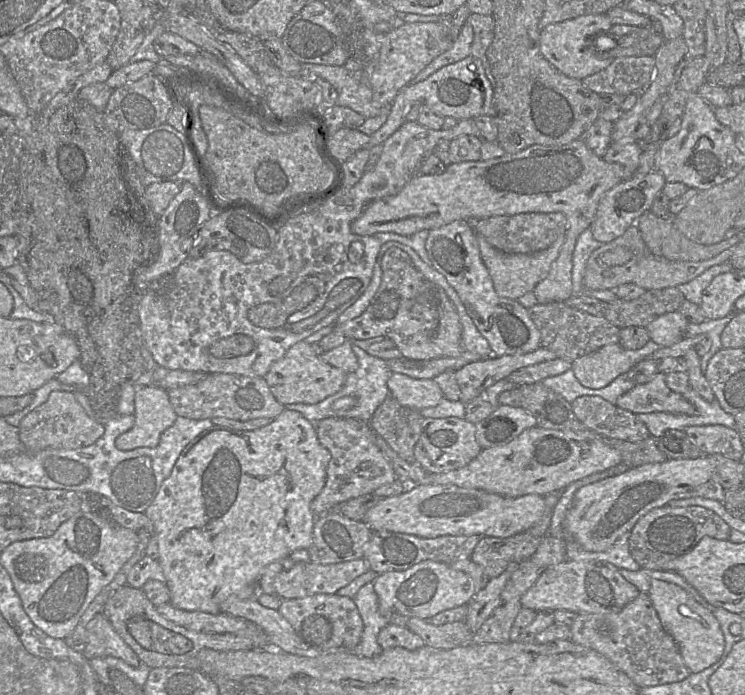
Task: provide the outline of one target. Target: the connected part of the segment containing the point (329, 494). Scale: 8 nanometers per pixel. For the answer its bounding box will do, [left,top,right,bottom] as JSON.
[310,416,396,516]

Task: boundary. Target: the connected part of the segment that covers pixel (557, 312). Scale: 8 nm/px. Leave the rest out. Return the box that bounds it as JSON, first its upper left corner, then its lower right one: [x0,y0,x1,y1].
[527,301,620,362]

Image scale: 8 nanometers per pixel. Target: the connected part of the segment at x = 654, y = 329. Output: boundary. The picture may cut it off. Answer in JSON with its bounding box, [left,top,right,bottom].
[646,312,688,347]

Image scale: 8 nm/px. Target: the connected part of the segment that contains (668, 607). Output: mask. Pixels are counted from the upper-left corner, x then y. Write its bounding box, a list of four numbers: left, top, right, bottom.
[649,579,725,673]

